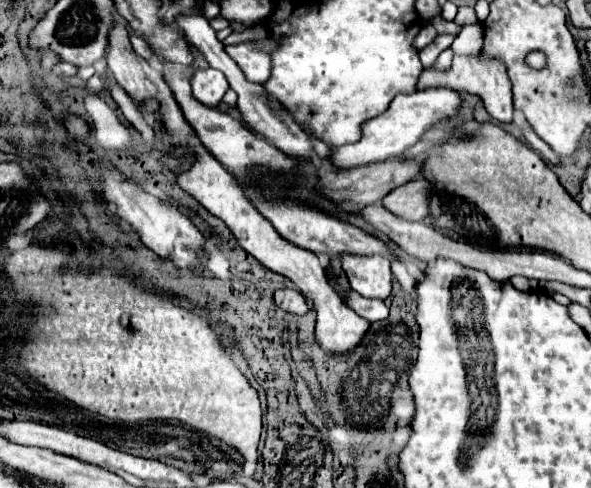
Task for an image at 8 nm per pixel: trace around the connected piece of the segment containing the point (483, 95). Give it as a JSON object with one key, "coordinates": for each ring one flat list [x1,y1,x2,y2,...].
{"coordinates":[[455,56,453,64,449,70,439,72,439,70,423,70,419,76,417,88,429,88,429,86,445,86,453,90,463,90,463,92,473,92,477,94,491,118,499,122,511,122,513,116,513,102,511,102,511,80,507,76,507,66,497,60,497,58,483,58,483,56]]}

